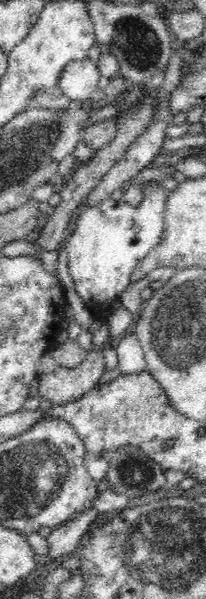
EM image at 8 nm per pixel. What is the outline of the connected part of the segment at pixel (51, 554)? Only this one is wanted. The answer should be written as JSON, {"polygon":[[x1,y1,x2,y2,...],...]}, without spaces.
{"polygon":[[89,508,76,519,67,520,67,522,56,526,46,537,49,545,48,557,50,560,55,563,70,556,79,546,81,536,89,530,89,525,95,522,99,514,102,514,107,519,107,514]]}

